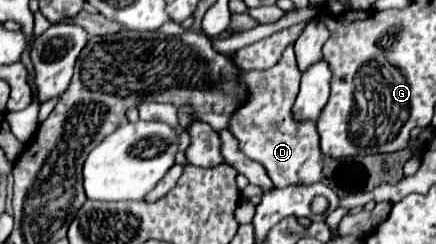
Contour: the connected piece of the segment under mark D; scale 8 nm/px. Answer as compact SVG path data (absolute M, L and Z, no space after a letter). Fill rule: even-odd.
M292 46L286 48L282 60L268 70L240 72L242 82L248 86L248 102L232 114L230 132L240 142L240 150L260 162L276 188L292 184L316 184L322 180L322 152L318 132L312 122L298 124L292 118L292 106L300 86L300 70Z

